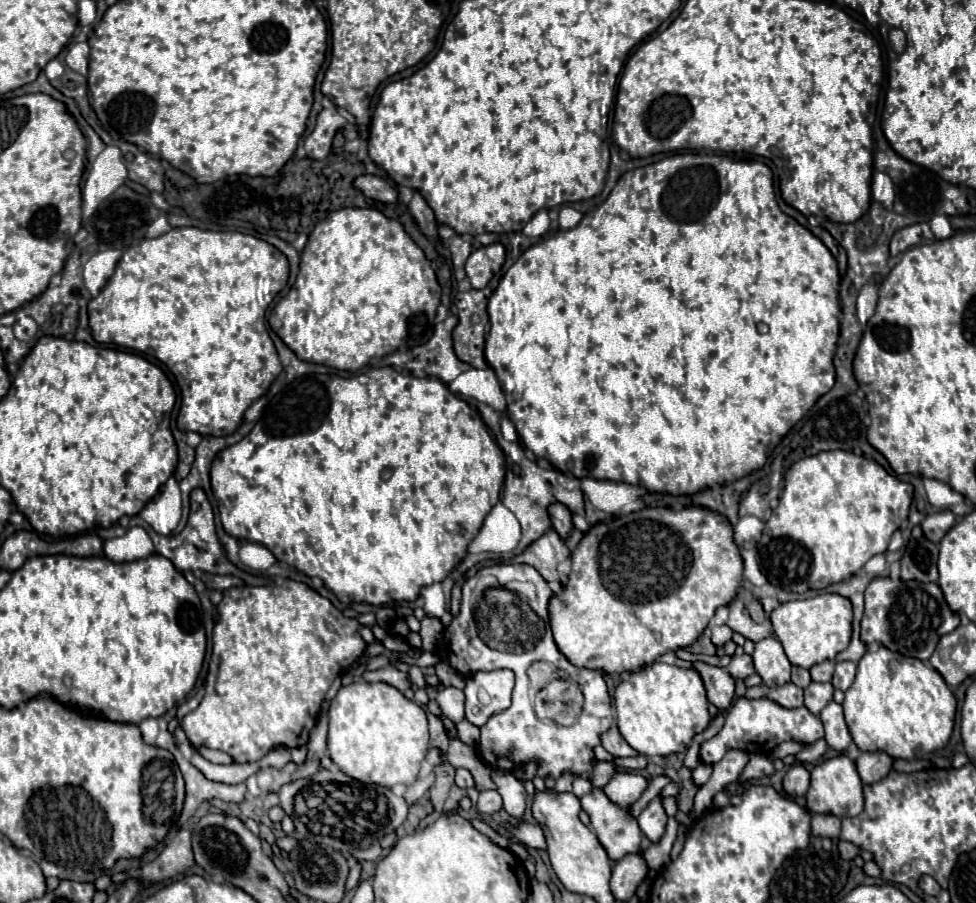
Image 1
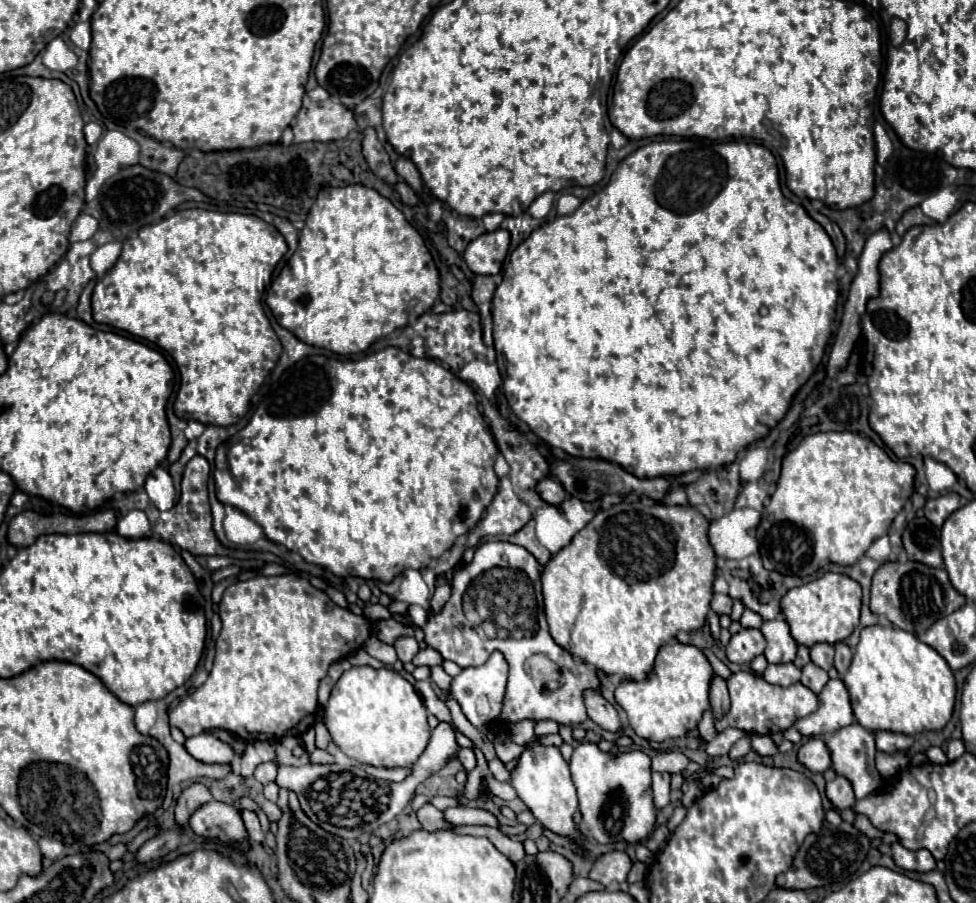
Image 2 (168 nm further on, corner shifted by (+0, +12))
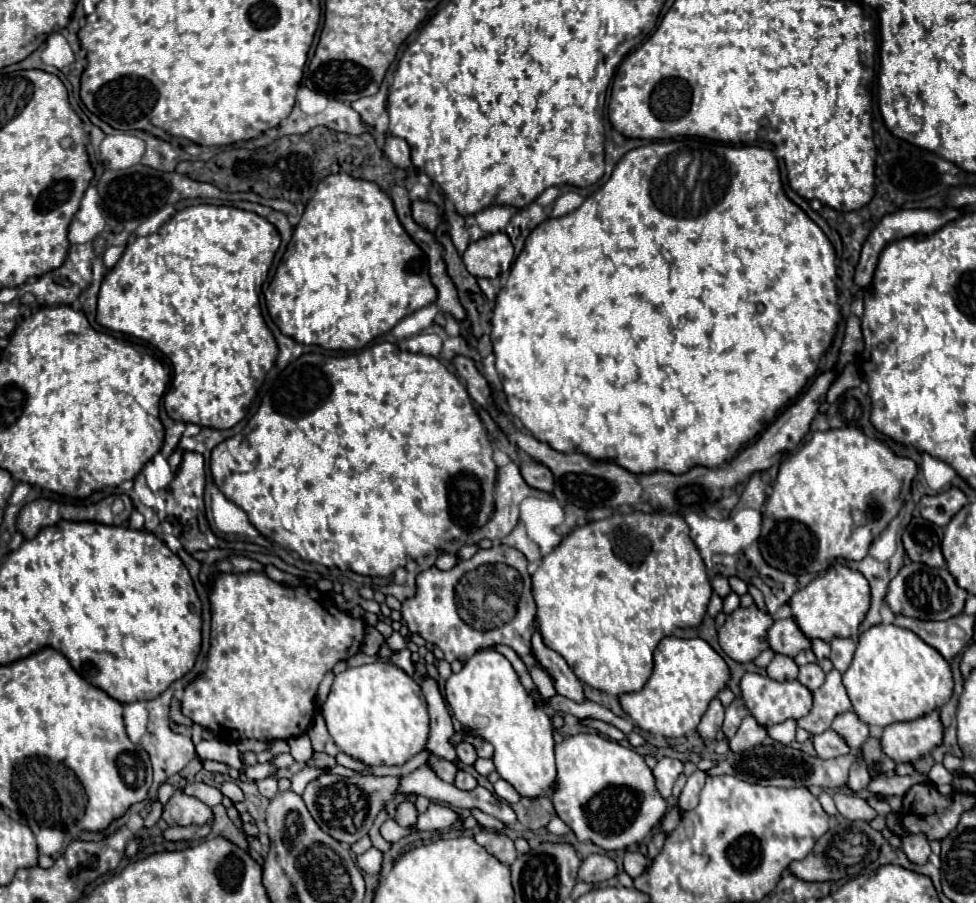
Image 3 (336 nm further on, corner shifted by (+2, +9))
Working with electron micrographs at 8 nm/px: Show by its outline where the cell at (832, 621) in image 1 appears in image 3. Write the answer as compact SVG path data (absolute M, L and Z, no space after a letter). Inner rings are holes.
M833 565L823 575L815 577L807 587L795 591L789 605L797 627L807 639L823 639L829 643L837 637L853 637L859 633L859 625L869 609L869 583L859 571Z

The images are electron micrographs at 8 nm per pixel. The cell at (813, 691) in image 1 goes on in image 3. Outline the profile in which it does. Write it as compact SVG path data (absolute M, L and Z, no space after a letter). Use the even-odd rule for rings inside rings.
M807 663L807 665L801 665L799 667L797 681L803 683L809 691L815 691L815 689L819 689L823 685L825 673L821 671L821 667L817 663Z

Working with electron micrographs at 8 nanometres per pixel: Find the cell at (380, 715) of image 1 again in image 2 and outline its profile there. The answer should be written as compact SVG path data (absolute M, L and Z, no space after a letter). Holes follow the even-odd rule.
M353 666L343 672L327 700L325 726L349 758L383 768L411 766L423 754L431 734L427 708L413 684L391 668L371 666Z

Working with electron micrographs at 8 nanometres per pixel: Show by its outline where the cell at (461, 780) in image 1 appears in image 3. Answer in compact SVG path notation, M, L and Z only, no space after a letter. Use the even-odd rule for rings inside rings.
M461 741L455 749L457 749L457 757L459 757L461 765L465 765L465 767L473 767L473 765L475 765L475 761L477 761L477 753L475 753L475 749L473 749L471 743Z

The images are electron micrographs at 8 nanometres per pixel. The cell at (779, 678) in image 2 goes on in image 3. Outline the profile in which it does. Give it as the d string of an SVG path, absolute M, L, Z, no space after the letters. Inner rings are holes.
M775 655L773 661L767 667L767 675L775 681L793 681L797 679L797 665L791 657L785 655Z

